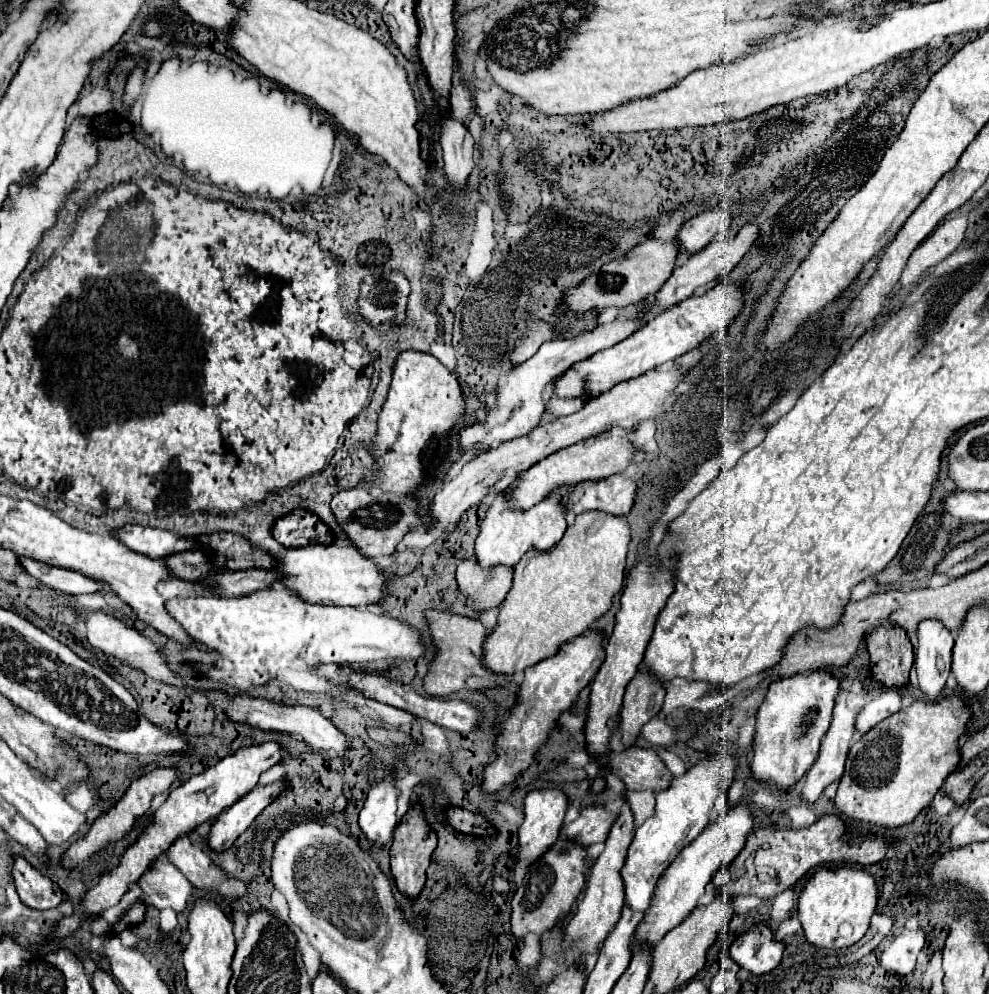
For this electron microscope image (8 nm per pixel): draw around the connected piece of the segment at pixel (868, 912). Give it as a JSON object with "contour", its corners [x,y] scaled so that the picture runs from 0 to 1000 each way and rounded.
{"contour":[[[851,871],[845,875],[829,873],[817,883],[809,897],[807,924],[819,950],[827,954],[857,954],[876,940],[886,909],[888,891],[880,877],[863,871]]]}

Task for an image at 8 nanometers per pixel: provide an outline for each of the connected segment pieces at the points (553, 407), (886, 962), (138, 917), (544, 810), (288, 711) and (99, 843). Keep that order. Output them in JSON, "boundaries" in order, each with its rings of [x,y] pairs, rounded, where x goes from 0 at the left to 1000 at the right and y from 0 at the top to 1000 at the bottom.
{"boundaries":[[[[558,394],[556,400],[554,400],[554,408],[556,408],[556,414],[558,414],[560,419],[572,419],[572,416],[584,414],[593,404],[595,404],[595,398],[593,398],[593,396],[582,398],[582,400],[564,400],[564,398]]],[[[920,938],[912,940],[906,946],[902,946],[890,962],[890,970],[906,980],[920,980],[926,970],[928,958],[934,954],[934,940],[932,938]]],[[[144,907],[135,909],[135,911],[123,922],[123,926],[115,932],[115,936],[117,936],[117,938],[123,938],[127,932],[135,932],[135,930],[144,928],[144,926],[146,926],[146,918],[148,918],[148,911],[146,911]]],[[[546,793],[532,799],[530,805],[530,827],[524,835],[526,839],[526,859],[524,865],[532,865],[534,869],[540,867],[548,857],[552,857],[566,841],[566,833],[570,829],[570,819],[574,813],[574,803],[564,793]]],[[[208,694],[206,700],[210,702],[210,708],[214,712],[222,712],[235,726],[259,730],[267,736],[291,736],[291,738],[303,738],[311,751],[317,755],[338,755],[342,759],[348,759],[354,753],[354,746],[350,740],[332,724],[328,722],[320,712],[313,710],[289,710],[279,708],[269,702],[255,702],[255,700],[231,700],[224,694]]],[[[158,773],[156,777],[152,777],[152,779],[148,779],[148,781],[140,783],[140,785],[135,785],[133,791],[127,795],[127,799],[121,803],[121,807],[119,807],[115,813],[111,813],[109,819],[101,821],[101,823],[95,827],[95,831],[91,833],[91,837],[89,837],[83,845],[79,845],[77,849],[71,851],[71,855],[67,857],[63,869],[65,869],[67,873],[83,871],[83,869],[87,869],[87,867],[91,865],[91,861],[93,861],[95,857],[99,857],[105,849],[115,847],[115,845],[121,845],[121,843],[135,831],[138,823],[148,821],[148,819],[152,817],[152,807],[154,807],[154,803],[160,801],[160,799],[164,799],[164,797],[170,797],[170,793],[174,791],[174,787],[176,787],[178,783],[180,783],[180,775],[178,775],[178,773]]]]}

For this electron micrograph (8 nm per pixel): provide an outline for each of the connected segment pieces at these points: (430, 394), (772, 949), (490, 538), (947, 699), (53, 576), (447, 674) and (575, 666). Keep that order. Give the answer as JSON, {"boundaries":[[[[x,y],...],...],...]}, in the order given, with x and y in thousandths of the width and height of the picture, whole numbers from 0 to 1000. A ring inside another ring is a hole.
{"boundaries":[[[[419,352],[406,354],[398,370],[392,402],[382,421],[382,437],[374,451],[378,465],[386,461],[386,467],[370,487],[342,495],[336,501],[336,515],[342,527],[370,559],[398,557],[406,541],[427,527],[429,519],[423,515],[425,505],[419,495],[439,485],[443,471],[451,465],[457,449],[455,441],[469,421],[469,410],[471,404],[463,380],[443,360]],[[376,491],[384,491],[386,499],[374,499]]],[[[762,930],[758,936],[748,940],[740,952],[738,962],[760,980],[775,980],[785,970],[789,970],[793,958],[793,948],[783,944],[783,938],[777,930]]],[[[560,491],[548,505],[534,513],[520,513],[514,505],[512,495],[504,495],[491,515],[491,521],[485,529],[485,539],[481,543],[481,561],[487,569],[499,567],[524,567],[530,555],[540,549],[544,553],[556,553],[572,535],[572,509],[568,507],[570,491]]],[[[906,692],[894,694],[872,712],[866,732],[876,738],[861,748],[855,763],[855,777],[843,803],[851,819],[878,827],[882,833],[920,829],[942,807],[971,767],[969,744],[977,738],[977,728],[983,722],[979,708],[965,696],[942,706],[926,704],[922,710],[910,712],[912,700]]],[[[20,561],[20,563],[22,567],[26,567],[26,573],[30,575],[30,579],[34,579],[36,584],[42,584],[42,588],[59,596],[81,600],[81,598],[93,598],[93,596],[105,594],[105,588],[101,584],[85,579],[81,575],[51,569],[51,567],[36,565],[36,563],[26,563],[26,561]]],[[[431,616],[435,636],[439,642],[439,648],[443,650],[443,658],[435,668],[433,678],[429,680],[429,692],[435,700],[451,702],[455,698],[461,698],[465,694],[487,694],[487,692],[502,692],[506,688],[506,678],[495,676],[495,672],[489,670],[489,646],[495,634],[483,624],[473,620],[463,620],[457,616]]],[[[599,634],[593,640],[584,640],[564,652],[564,656],[532,674],[530,686],[526,688],[524,708],[518,712],[518,720],[508,728],[502,746],[502,765],[489,775],[489,795],[502,797],[522,785],[530,773],[536,771],[546,748],[552,744],[554,736],[560,732],[562,722],[572,716],[580,706],[584,696],[599,686],[605,672],[609,670],[613,640],[607,634]]]]}

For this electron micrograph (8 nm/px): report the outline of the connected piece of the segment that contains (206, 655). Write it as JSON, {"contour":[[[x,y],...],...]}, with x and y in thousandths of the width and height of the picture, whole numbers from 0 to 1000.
{"contour":[[[285,590],[257,596],[257,600],[247,602],[180,602],[172,604],[168,612],[172,612],[172,618],[192,640],[214,654],[202,656],[200,652],[188,652],[186,660],[200,670],[216,672],[220,678],[210,678],[212,682],[229,686],[245,696],[269,688],[279,682],[283,674],[311,674],[322,666],[358,668],[404,662],[423,664],[431,656],[425,636],[406,624],[382,620],[370,612],[315,608]]]}

